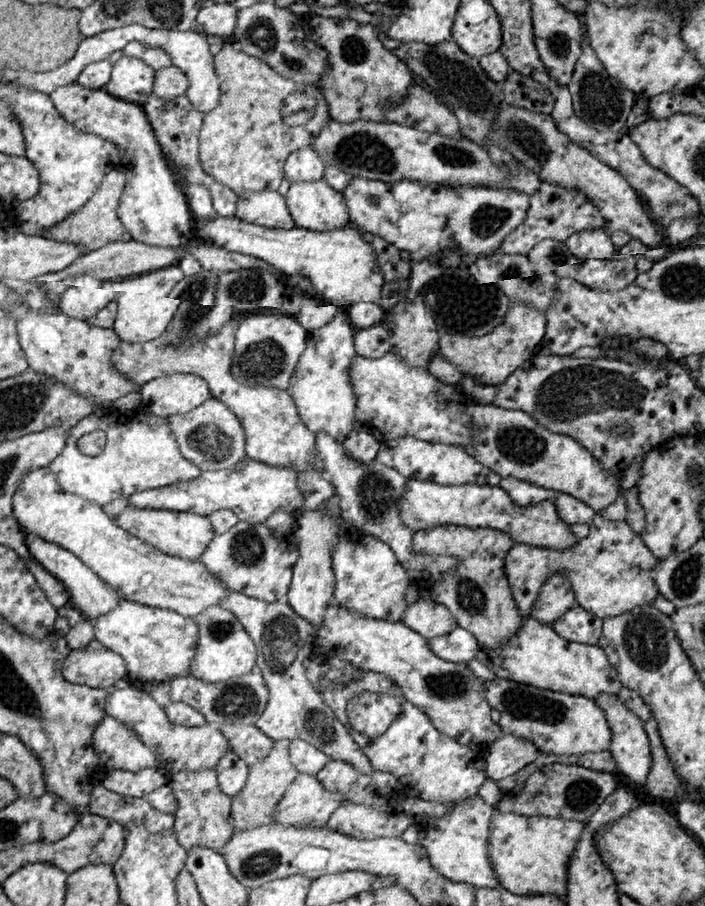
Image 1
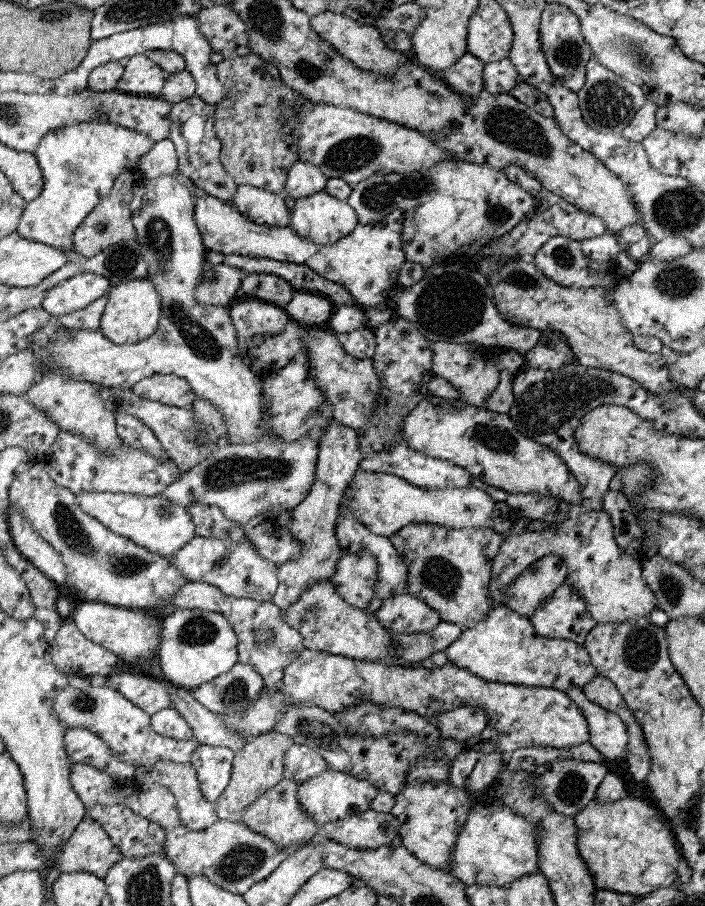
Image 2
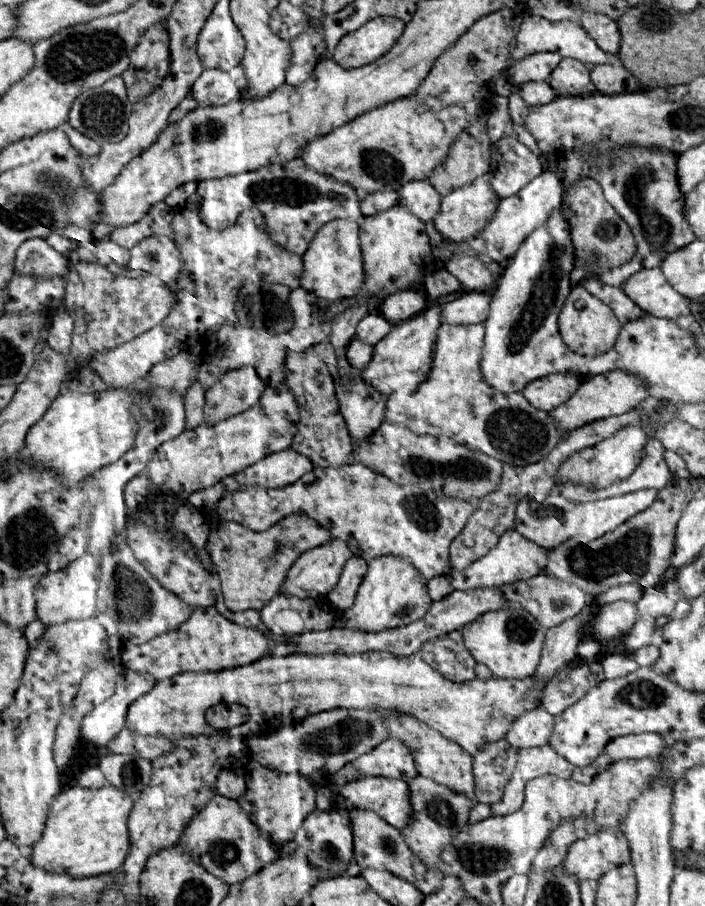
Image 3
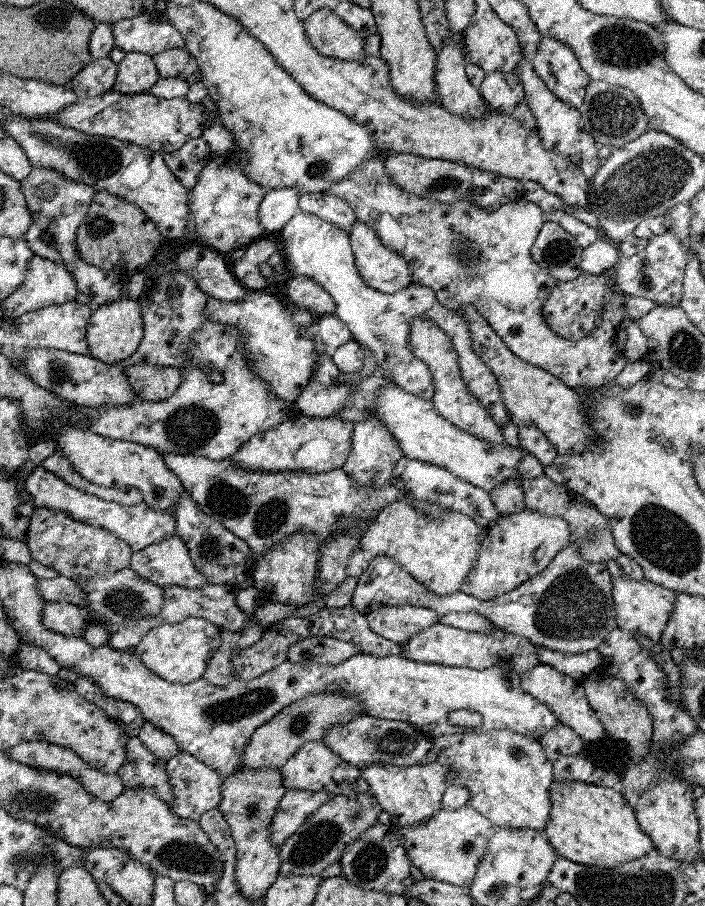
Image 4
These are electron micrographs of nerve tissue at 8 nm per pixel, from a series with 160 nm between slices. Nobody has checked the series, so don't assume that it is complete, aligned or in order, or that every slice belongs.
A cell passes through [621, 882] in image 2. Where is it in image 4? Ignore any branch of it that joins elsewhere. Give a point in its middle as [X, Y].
[590, 825]

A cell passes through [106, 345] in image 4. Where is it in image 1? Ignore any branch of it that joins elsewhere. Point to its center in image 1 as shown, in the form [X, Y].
[145, 307]

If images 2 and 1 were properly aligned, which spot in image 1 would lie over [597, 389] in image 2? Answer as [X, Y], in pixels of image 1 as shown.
[606, 389]

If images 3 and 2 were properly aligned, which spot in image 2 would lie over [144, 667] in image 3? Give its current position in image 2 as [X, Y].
[553, 671]

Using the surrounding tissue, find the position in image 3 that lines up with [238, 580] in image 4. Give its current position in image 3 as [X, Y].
[459, 576]

